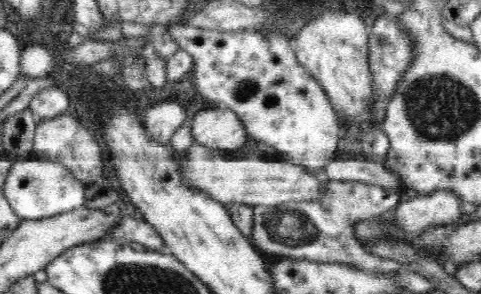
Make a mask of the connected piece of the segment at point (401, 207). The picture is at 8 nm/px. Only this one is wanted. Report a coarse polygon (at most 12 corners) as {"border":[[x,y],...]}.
{"border":[[454,191],[410,193],[395,208],[392,225],[420,238],[460,220]]}

